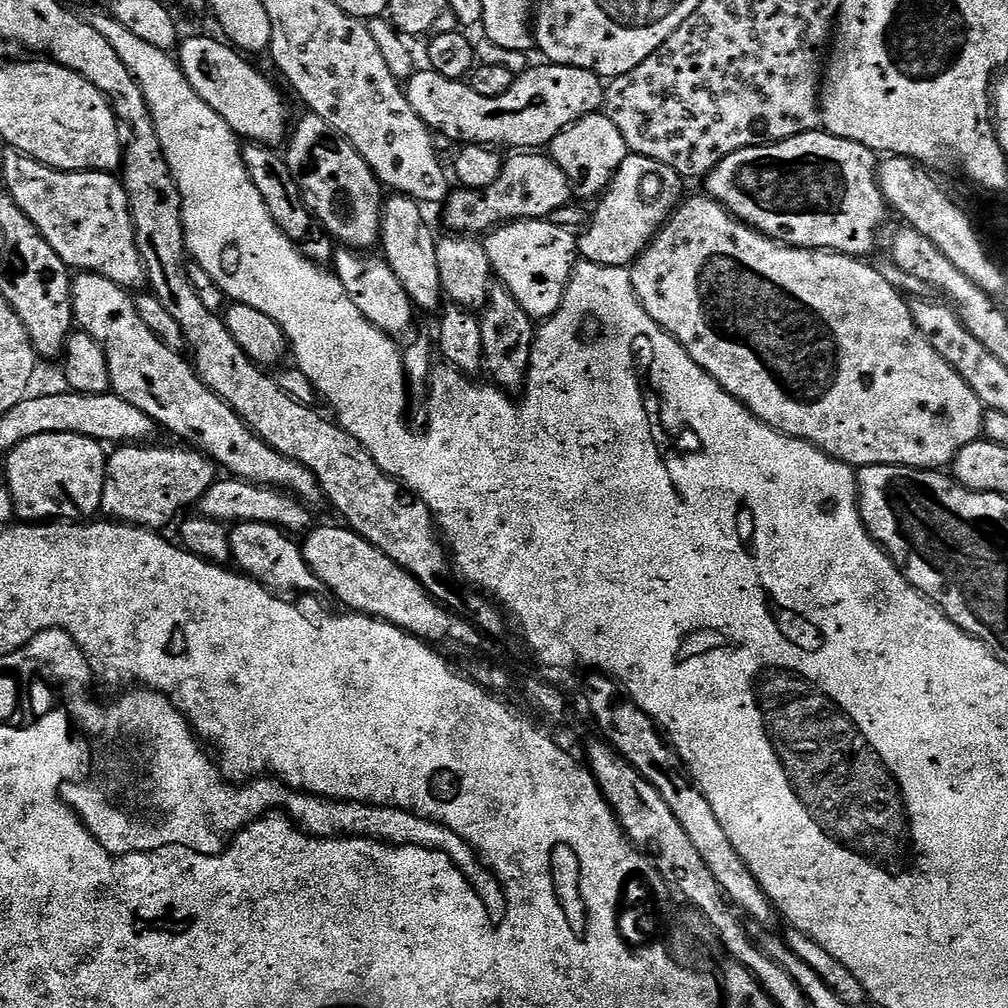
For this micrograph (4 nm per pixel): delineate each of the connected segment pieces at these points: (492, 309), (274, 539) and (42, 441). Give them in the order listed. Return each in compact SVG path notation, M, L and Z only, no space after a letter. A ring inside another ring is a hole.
M497 283L488 295L488 303L479 313L482 326L482 350L484 368L489 372L491 383L509 394L516 394L528 383L528 371L532 361L534 321L518 306L518 298L510 294L505 284Z
M246 522L237 524L228 533L232 543L232 560L241 573L264 585L276 594L292 594L288 592L321 592L325 591L323 582L310 570L304 557L304 549L296 544L291 535L283 528L266 522Z
M55 432L26 438L17 448L7 453L8 493L14 498L16 516L24 522L84 522L100 512L102 486L108 465L105 445L82 434Z

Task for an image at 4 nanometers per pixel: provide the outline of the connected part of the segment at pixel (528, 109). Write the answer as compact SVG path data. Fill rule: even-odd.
M541 63L541 68L532 68L529 72L520 72L514 86L506 90L498 98L482 98L471 83L464 80L451 80L442 74L431 70L416 70L406 81L406 91L410 106L426 122L433 133L449 136L450 139L460 139L464 144L482 144L485 146L501 146L512 148L508 150L540 150L551 145L552 139L569 128L571 124L601 111L604 103L605 85L601 77L596 76L590 68L567 68L561 64Z

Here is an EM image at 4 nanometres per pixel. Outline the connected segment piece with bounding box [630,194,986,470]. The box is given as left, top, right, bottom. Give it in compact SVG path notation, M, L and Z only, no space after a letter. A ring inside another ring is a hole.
M707 194L692 196L683 201L676 211L668 217L658 235L652 239L648 249L631 265L632 285L638 294L640 304L675 340L738 402L742 402L762 422L766 422L775 432L793 436L810 442L815 448L823 450L827 456L841 460L859 470L875 464L897 464L903 468L926 468L940 470L951 465L962 446L981 439L984 431L985 407L966 386L966 382L926 342L923 334L917 330L914 318L908 309L908 300L900 297L900 292L876 268L864 264L863 259L844 256L841 252L829 252L819 248L789 248L779 240L772 240L757 232L755 228L733 216L716 200Z

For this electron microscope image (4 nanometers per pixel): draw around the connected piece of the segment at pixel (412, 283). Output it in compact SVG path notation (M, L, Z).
M399 194L389 195L384 201L384 211L380 218L379 247L384 248L383 259L388 261L390 270L398 274L398 282L406 286L406 294L410 294L413 305L419 311L421 308L424 312L435 313L441 307L440 300L445 299L445 294L442 278L438 274L438 236L432 233L431 226L424 221L423 211L425 209L418 200Z

